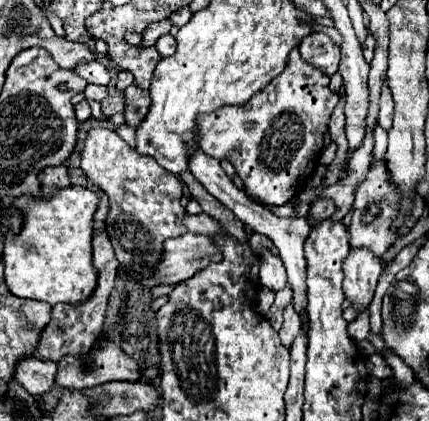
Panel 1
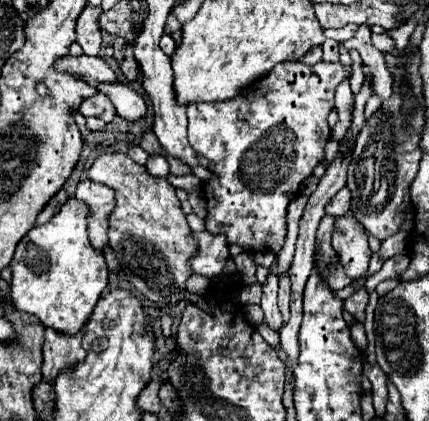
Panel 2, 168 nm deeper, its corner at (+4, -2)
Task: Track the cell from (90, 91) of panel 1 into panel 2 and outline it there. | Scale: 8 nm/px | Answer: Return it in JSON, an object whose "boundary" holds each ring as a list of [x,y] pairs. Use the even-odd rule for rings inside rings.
{"boundary":[[[98,92],[90,100],[84,100],[84,104],[80,106],[80,114],[94,116],[94,118],[100,118],[104,122],[112,122],[112,118],[116,116],[116,108],[110,104],[110,98],[106,94]]]}

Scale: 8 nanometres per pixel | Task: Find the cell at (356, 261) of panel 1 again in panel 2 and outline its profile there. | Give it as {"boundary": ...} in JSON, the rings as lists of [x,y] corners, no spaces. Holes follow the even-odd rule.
{"boundary":[[[354,216],[336,218],[332,246],[338,252],[344,270],[348,270],[348,276],[358,280],[366,274],[372,250],[368,246],[368,236],[360,220],[356,220]]]}

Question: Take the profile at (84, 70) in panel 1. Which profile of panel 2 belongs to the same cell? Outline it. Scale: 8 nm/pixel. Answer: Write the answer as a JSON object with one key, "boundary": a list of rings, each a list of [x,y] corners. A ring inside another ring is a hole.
{"boundary":[[[102,84],[98,88],[100,92],[104,92],[112,104],[118,110],[118,116],[126,118],[126,120],[140,120],[146,116],[146,102],[142,98],[140,92],[136,92],[134,88],[130,88],[128,84]]]}

